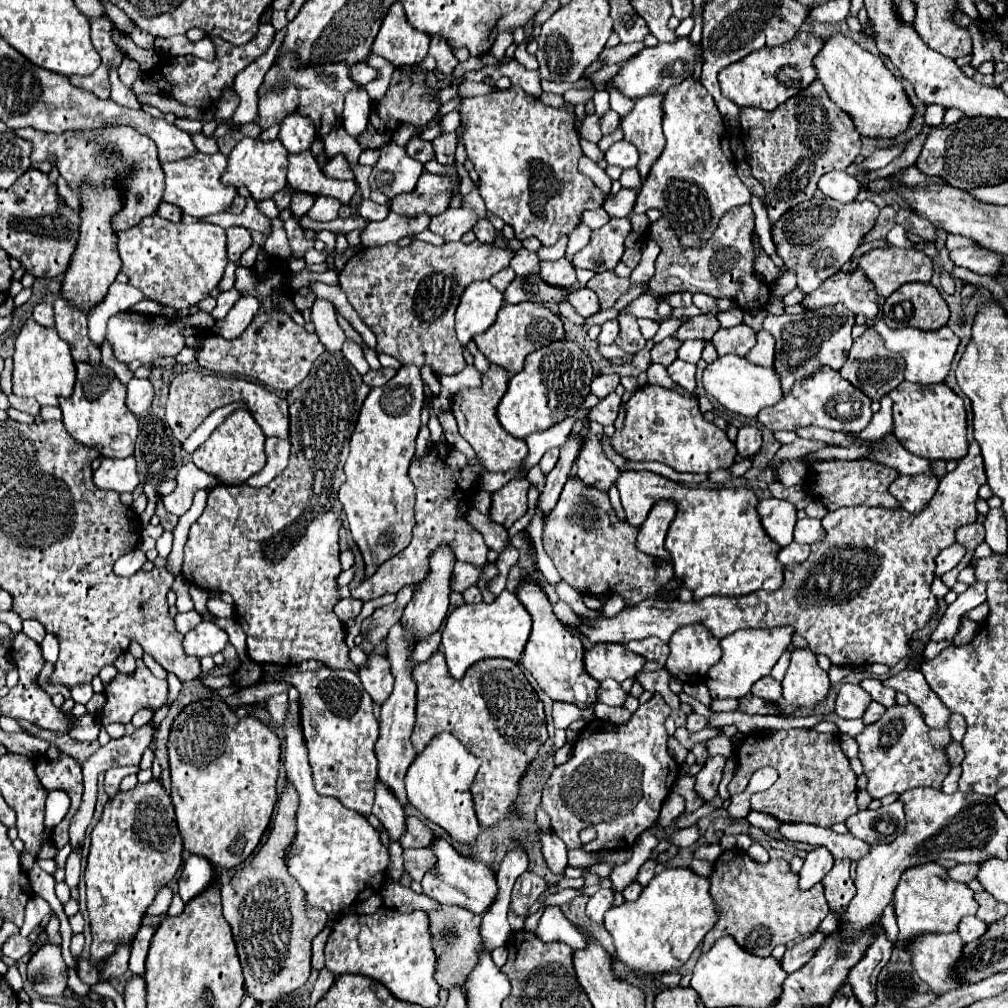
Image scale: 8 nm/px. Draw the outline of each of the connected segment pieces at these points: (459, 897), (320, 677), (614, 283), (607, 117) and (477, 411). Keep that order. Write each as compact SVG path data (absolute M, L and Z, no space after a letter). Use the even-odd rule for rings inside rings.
M441 837L435 839L431 849L437 855L437 867L423 877L423 881L421 881L423 895L427 895L439 903L459 905L473 913L483 915L487 911L487 907L491 907L491 903L495 901L495 895L499 893L497 879L495 879L495 873L491 871L491 867L485 861L481 861L477 855L463 857L461 853L455 851L455 847L449 841L445 841Z
M265 665L265 679L279 677L295 685L301 693L301 727L309 749L309 765L313 771L313 785L319 795L335 797L345 807L369 815L375 799L377 759L375 741L379 737L379 723L373 715L371 697L353 671L333 671L327 667L315 671L287 673L287 667Z
M603 271L597 273L587 287L597 293L601 309L611 309L615 301L629 289L629 279L619 279L613 271Z
M607 111L603 117L599 117L599 123L601 123L601 131L603 131L603 135L609 135L609 133L613 133L617 127L619 127L619 115L615 113L615 111Z
M491 365L489 371L483 373L483 385L479 389L463 389L455 393L451 399L453 415L457 419L459 435L473 447L477 457L483 461L487 471L511 471L521 465L521 459L527 457L527 443L523 439L515 439L509 435L497 421L495 409L499 405L499 399L505 395L509 383L509 373L499 367Z

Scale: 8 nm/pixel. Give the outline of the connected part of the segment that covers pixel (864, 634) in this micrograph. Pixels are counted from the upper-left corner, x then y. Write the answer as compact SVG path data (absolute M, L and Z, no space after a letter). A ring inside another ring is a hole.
M979 443L969 445L969 453L957 461L957 469L947 473L939 481L939 489L925 507L923 513L911 515L899 509L885 507L843 507L831 511L823 517L823 529L827 531L823 541L811 545L811 555L799 565L787 565L783 569L785 581L777 591L755 591L743 597L727 597L727 595L709 595L707 599L693 599L683 603L679 599L673 601L657 601L643 599L635 607L621 609L615 617L605 617L603 613L589 623L579 617L577 631L585 635L591 643L621 643L639 641L645 637L659 637L669 643L675 629L689 623L703 623L711 629L717 639L731 635L739 629L771 629L791 625L795 633L807 639L809 649L819 655L827 655L833 665L851 667L851 665L871 665L883 663L887 667L895 667L902 659L911 659L909 639L917 629L923 629L931 617L937 615L937 597L931 593L931 581L935 577L935 557L949 545L955 543L955 531L963 525L977 521L977 491L987 481L983 473L983 459L979 455Z

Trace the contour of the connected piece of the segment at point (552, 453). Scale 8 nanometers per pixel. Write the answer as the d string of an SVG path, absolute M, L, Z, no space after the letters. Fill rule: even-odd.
M549 449L549 451L541 457L539 467L541 467L543 475L549 475L549 473L551 473L551 469L553 469L555 463L557 463L557 459L559 459L559 449Z

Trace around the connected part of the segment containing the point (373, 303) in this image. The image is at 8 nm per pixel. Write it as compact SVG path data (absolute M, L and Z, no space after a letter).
M413 239L411 245L407 247L389 243L389 245L357 251L345 263L339 275L339 287L345 291L351 307L357 311L363 323L375 333L377 353L391 355L401 365L421 367L427 363L431 365L433 371L439 371L441 375L455 375L463 371L465 367L463 345L457 341L455 327L453 327L455 325L453 315L455 315L459 297L465 291L467 283L491 279L497 271L509 267L511 257L513 257L513 251L483 245L479 241L473 241L471 245L463 241L455 241L455 243L445 243L443 247L435 247L417 239Z

